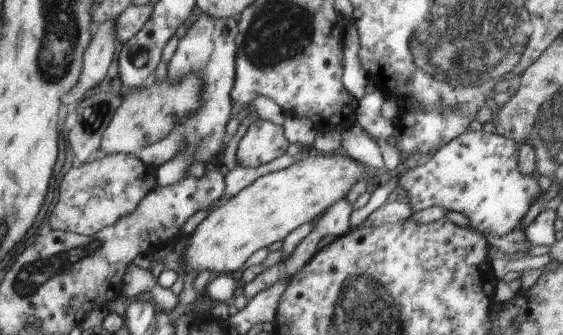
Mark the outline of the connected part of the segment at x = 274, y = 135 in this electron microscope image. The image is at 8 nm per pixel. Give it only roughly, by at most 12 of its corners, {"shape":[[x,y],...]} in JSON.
{"shape":[[258,117],[236,150],[257,167],[290,146],[283,126]]}

